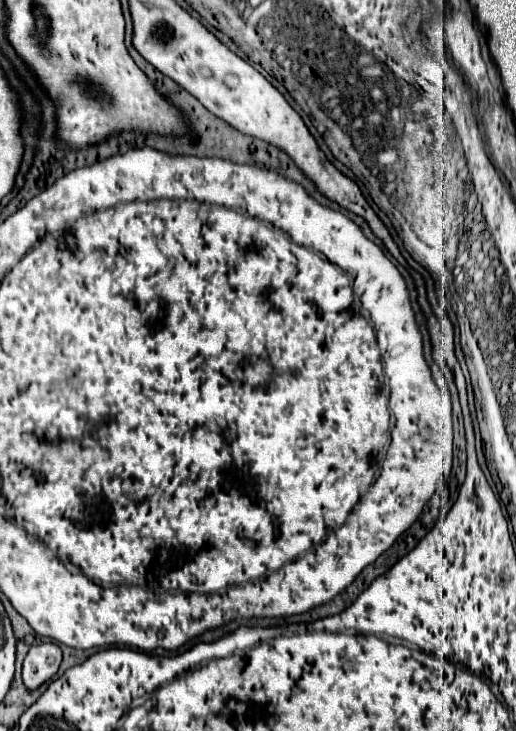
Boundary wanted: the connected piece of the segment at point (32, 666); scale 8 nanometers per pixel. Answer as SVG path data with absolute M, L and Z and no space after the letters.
M42 643L28 651L22 665L22 679L29 689L36 689L46 682L60 667L62 651L54 643Z

